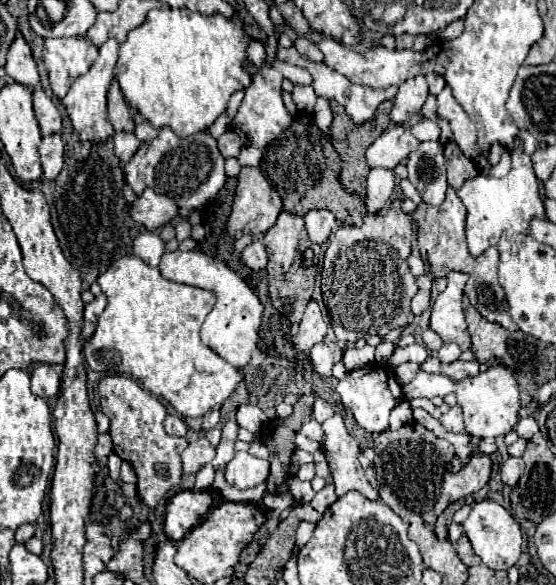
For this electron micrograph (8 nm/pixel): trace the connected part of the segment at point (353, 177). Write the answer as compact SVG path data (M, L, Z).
M330 101L330 107L332 107L332 113L334 113L334 121L330 125L330 143L334 145L334 149L338 151L340 159L342 159L342 169L340 169L340 183L342 187L352 193L352 195L358 195L358 197L364 197L364 191L366 191L366 177L368 177L368 165L366 165L366 159L364 159L364 153L368 149L368 145L380 135L380 131L384 131L384 123L386 121L380 121L384 119L382 115L386 115L386 105L388 103L382 103L382 107L378 109L378 115L372 117L368 123L362 123L362 125L354 125L352 119L348 119L348 115L344 113L344 107L340 107L336 101Z

